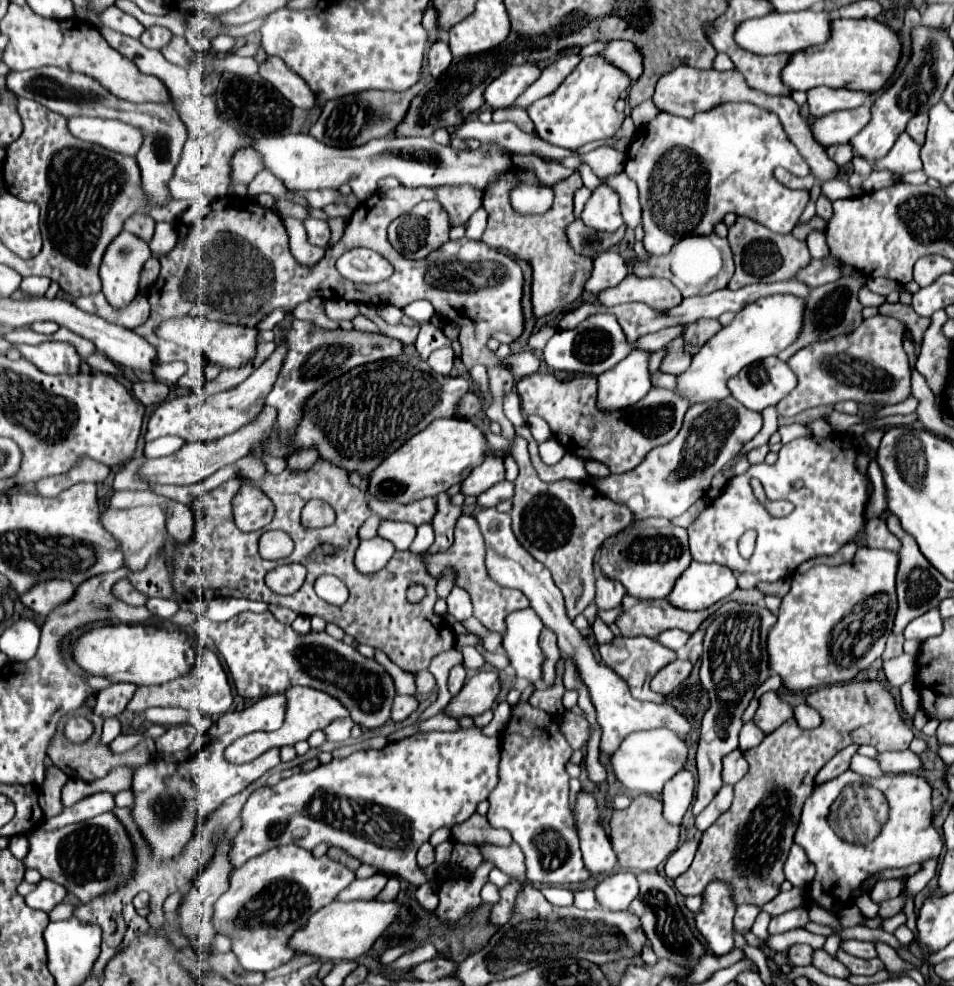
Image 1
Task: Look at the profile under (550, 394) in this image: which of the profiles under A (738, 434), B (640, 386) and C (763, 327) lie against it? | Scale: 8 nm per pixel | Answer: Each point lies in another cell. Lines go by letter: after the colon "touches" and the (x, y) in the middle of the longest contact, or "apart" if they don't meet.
A: touches (654, 447)
B: touches (615, 409)
C: touches (682, 396)

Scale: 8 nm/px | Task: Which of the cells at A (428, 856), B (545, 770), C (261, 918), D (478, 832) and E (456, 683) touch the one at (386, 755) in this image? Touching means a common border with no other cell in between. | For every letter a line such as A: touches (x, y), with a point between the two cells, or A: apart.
A: touches (416, 853)
B: touches (498, 767)
C: touches (274, 847)
D: touches (463, 821)
E: apart

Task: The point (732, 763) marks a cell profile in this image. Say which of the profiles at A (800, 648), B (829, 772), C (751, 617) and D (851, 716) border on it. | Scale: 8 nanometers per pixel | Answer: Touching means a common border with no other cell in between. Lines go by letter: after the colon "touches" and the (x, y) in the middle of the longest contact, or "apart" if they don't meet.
A: apart
B: apart
C: touches (722, 764)
D: touches (748, 767)

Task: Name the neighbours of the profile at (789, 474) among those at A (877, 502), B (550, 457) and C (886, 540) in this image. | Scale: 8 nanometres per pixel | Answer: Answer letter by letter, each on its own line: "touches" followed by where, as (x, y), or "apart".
A: touches (866, 507)
B: apart
C: touches (863, 530)

